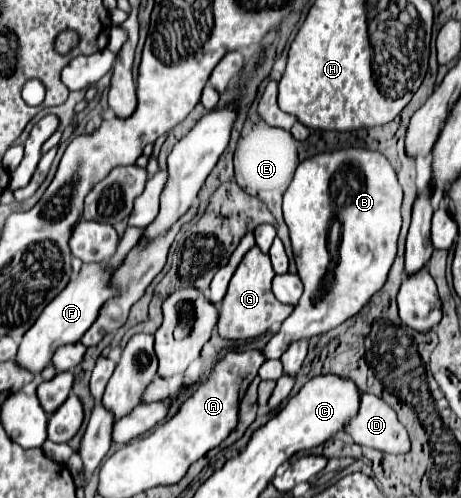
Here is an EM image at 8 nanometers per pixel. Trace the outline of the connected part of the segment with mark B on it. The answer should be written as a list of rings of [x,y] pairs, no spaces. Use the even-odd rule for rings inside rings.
[[[341,148],[333,152],[315,154],[297,166],[295,178],[283,194],[283,218],[289,228],[293,258],[305,292],[291,316],[283,322],[281,330],[269,340],[265,348],[267,360],[281,358],[285,348],[295,340],[311,338],[337,328],[341,322],[355,316],[369,302],[369,298],[383,288],[397,256],[397,238],[401,230],[401,200],[403,190],[397,182],[393,166],[383,154],[377,154],[375,150]],[[329,240],[339,242],[337,258],[333,258],[329,252]]]

